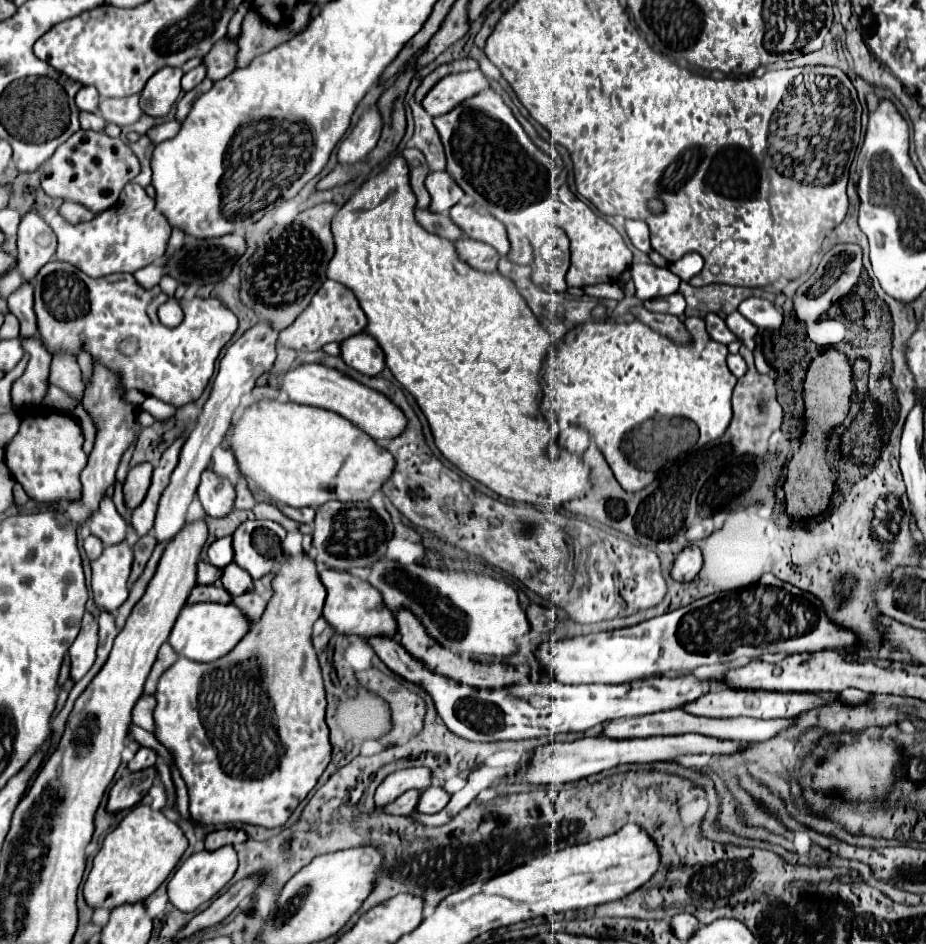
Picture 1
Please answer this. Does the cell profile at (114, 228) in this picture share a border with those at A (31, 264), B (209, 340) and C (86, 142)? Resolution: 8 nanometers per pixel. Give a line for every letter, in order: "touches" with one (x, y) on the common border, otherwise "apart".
A: touches (55, 236)
B: touches (92, 276)
C: touches (116, 200)

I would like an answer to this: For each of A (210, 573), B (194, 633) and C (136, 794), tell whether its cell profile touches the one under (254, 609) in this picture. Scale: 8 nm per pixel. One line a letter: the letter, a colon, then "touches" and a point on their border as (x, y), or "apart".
A: apart
B: touches (242, 612)
C: apart

